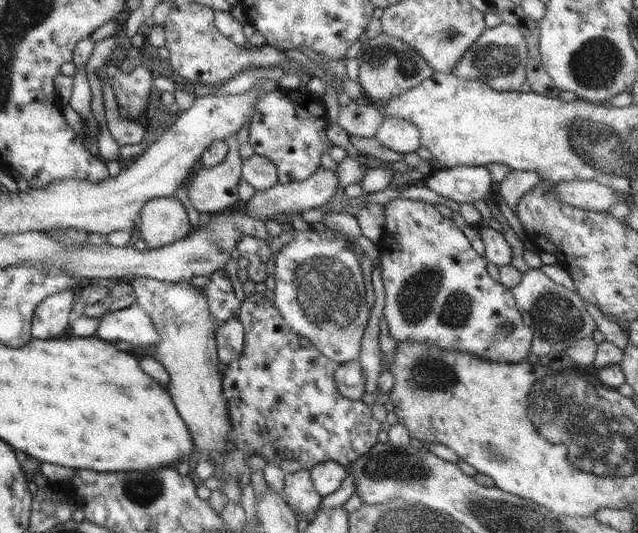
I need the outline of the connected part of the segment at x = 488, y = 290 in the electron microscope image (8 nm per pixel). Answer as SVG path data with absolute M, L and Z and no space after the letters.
M397 198L385 206L383 237L378 242L380 266L386 291L385 321L397 342L417 342L441 349L478 355L495 363L523 362L533 345L533 330L525 325L509 287L491 279L487 259L475 252L469 239L452 221L425 201Z

